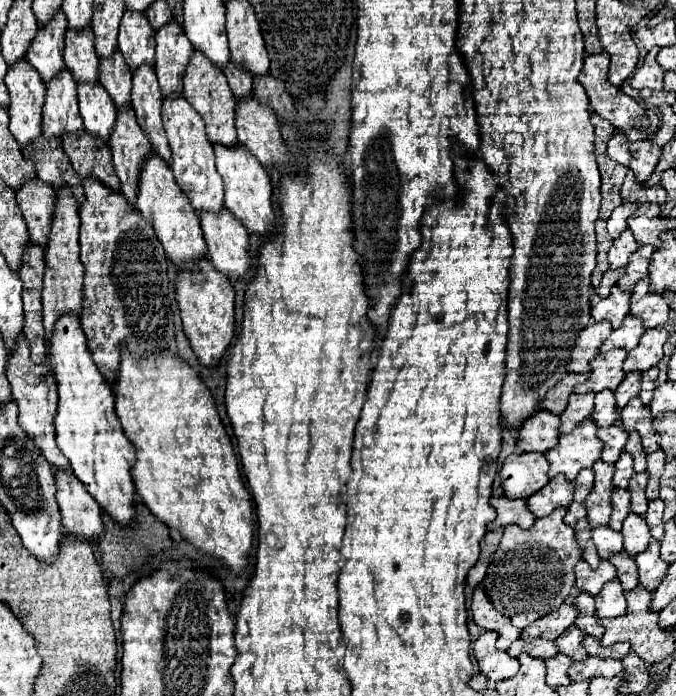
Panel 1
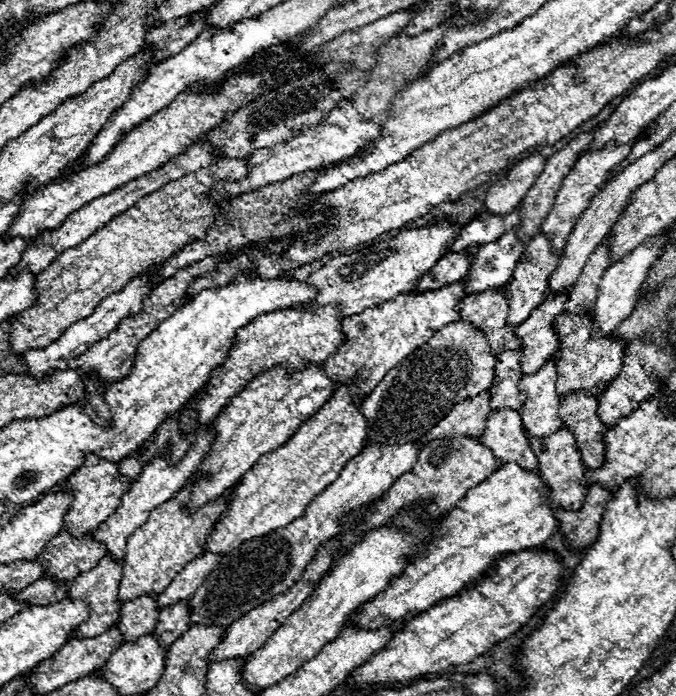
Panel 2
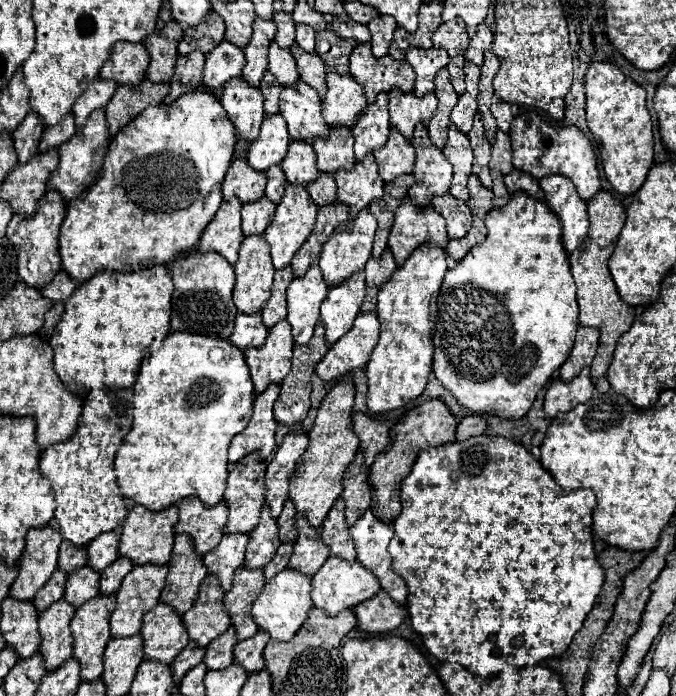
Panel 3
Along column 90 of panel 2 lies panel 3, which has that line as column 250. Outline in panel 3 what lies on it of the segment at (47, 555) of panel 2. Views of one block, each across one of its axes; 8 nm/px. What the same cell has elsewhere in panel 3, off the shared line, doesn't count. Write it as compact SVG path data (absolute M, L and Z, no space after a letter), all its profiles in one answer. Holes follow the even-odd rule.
M268 504L262 508L260 524L250 532L250 542L246 548L246 560L244 568L264 568L272 558L274 552L280 546L280 536L278 536L278 524L276 518L270 516Z

